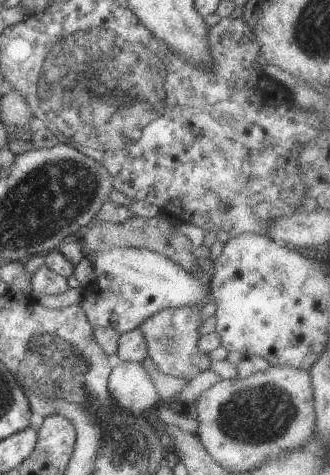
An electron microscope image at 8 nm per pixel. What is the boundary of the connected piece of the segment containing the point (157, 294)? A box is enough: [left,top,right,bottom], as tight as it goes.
[79,246,210,334]

